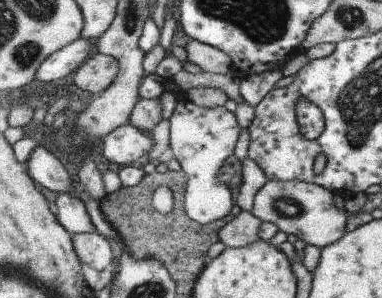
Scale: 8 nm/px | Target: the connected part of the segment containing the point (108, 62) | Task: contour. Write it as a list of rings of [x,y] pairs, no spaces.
[[[95,51],[91,57],[73,74],[76,84],[85,93],[106,92],[120,74],[118,58],[104,52]]]

